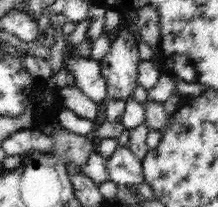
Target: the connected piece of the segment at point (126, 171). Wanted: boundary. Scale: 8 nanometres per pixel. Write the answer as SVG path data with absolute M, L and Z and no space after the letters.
M117 146L114 153L105 159L105 167L109 180L119 186L145 183L143 160L126 147Z

